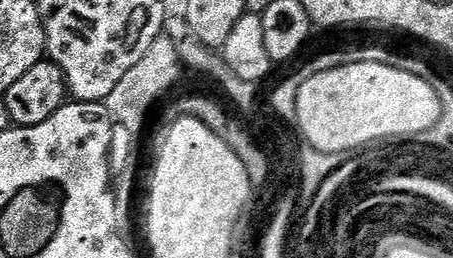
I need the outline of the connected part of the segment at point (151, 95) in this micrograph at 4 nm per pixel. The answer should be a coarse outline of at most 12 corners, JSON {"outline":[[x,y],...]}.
{"outline":[[162,33],[103,103],[133,137],[183,66]]}

